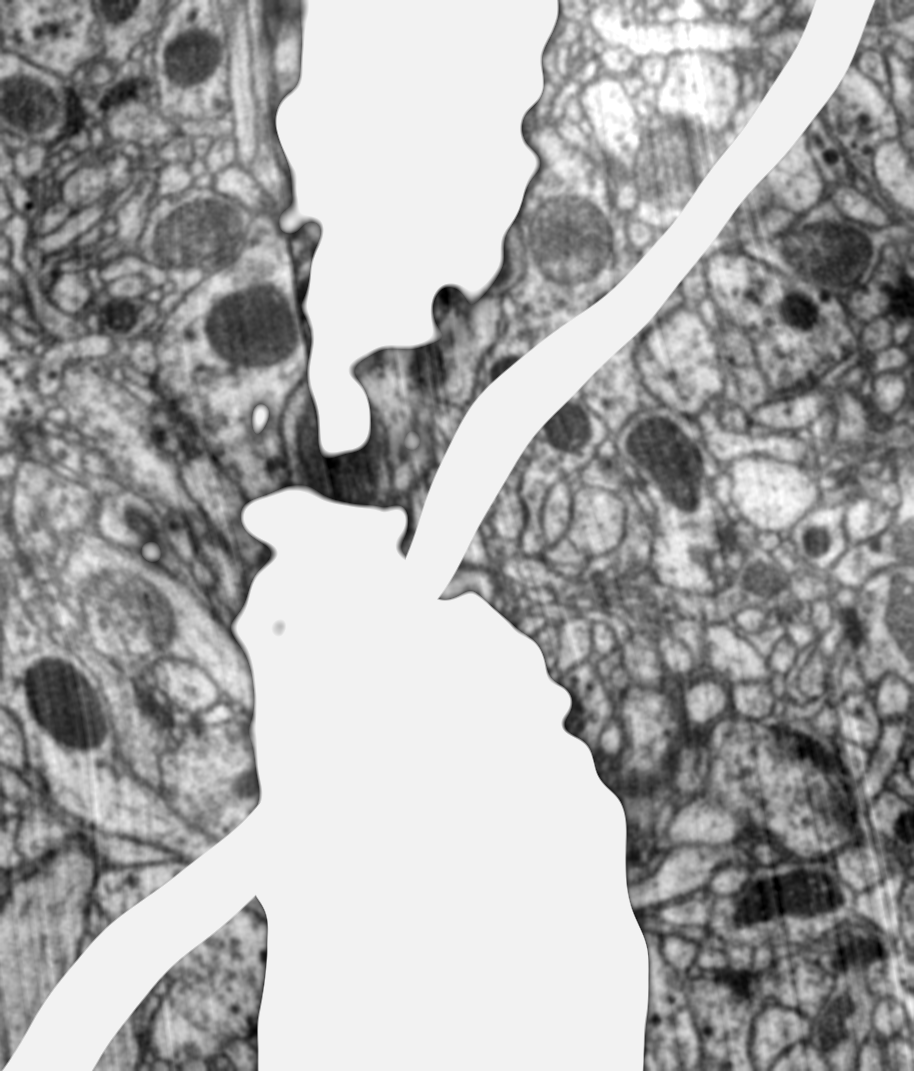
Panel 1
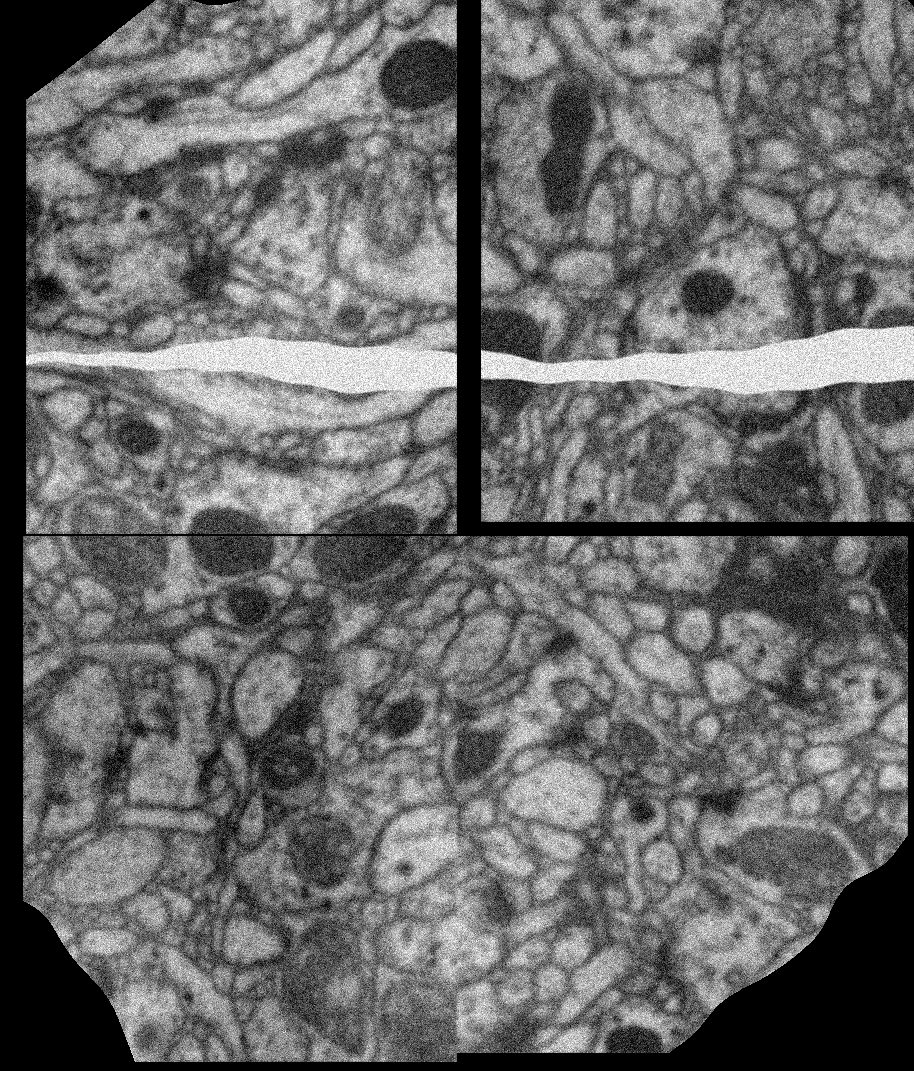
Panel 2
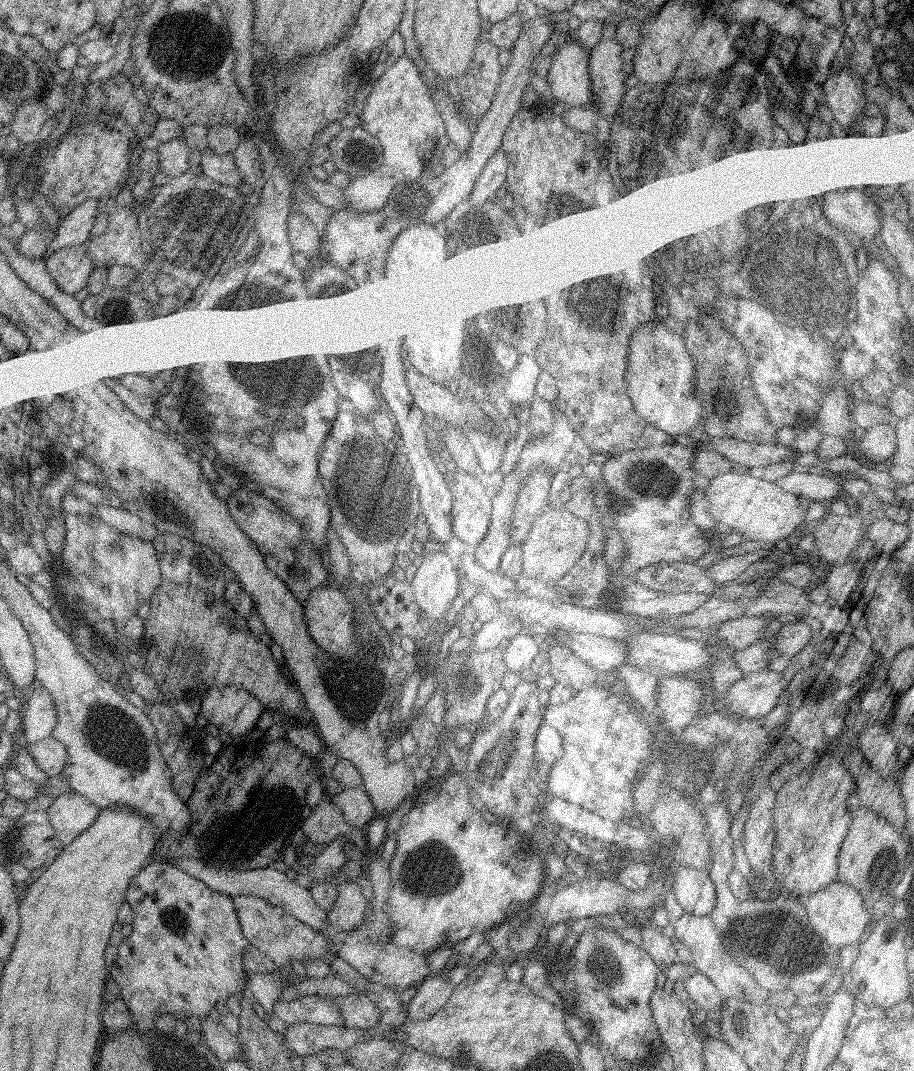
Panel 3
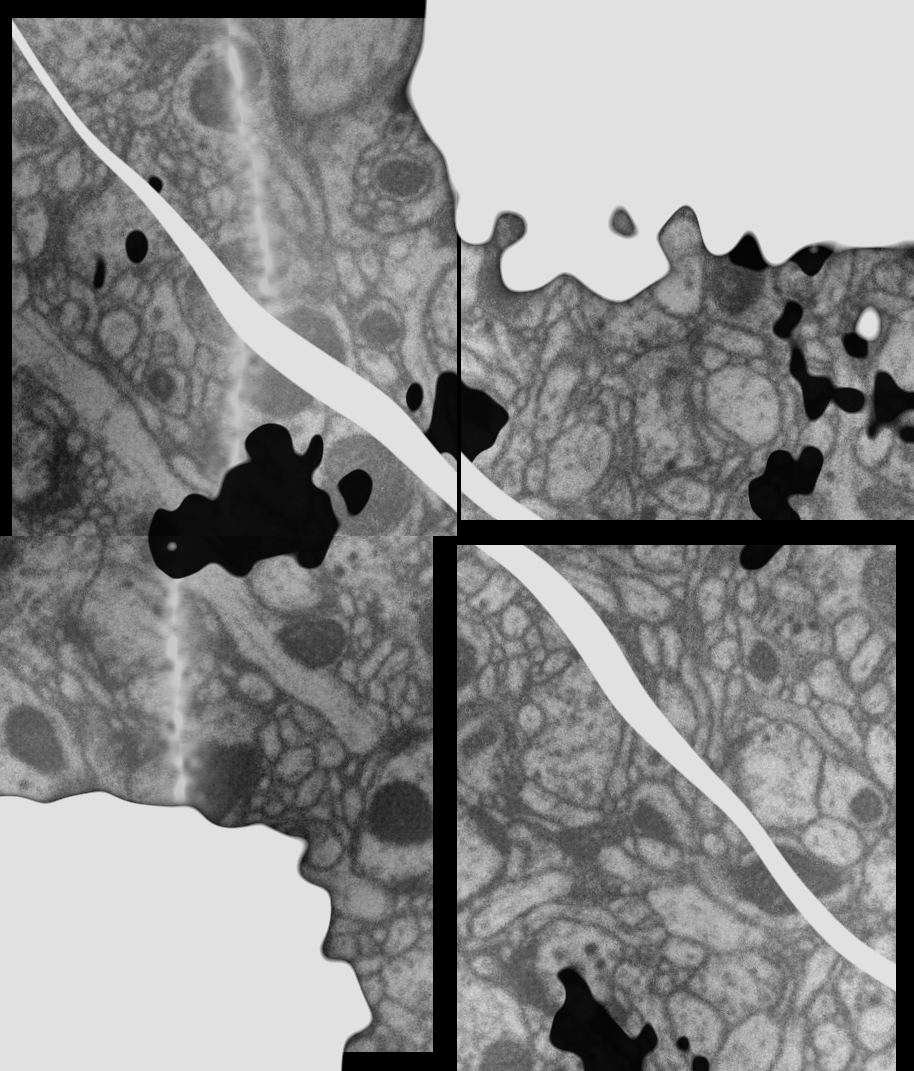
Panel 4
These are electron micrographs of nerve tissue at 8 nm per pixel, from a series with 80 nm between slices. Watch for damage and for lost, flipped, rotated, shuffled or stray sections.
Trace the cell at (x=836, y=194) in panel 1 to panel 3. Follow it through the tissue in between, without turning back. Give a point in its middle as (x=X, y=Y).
(x=858, y=213)

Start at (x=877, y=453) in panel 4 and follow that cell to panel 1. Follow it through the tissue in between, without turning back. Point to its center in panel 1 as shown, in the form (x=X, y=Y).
(x=863, y=520)

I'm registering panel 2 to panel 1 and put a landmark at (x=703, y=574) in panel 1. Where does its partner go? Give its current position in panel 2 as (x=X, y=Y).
(x=590, y=687)

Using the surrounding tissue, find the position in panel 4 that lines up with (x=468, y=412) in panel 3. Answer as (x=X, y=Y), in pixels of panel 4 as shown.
(x=482, y=334)

